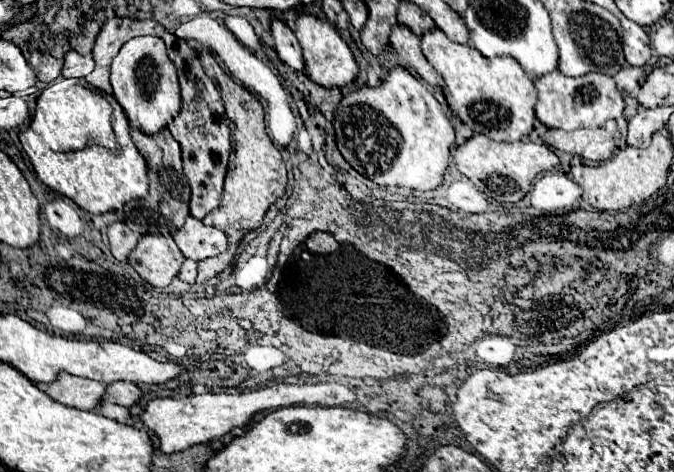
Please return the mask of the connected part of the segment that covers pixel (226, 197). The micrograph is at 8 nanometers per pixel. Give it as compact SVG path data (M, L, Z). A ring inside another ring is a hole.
M203 50L199 54L199 58L203 64L203 70L217 82L217 86L221 90L221 98L223 98L223 104L225 104L225 110L229 116L231 140L233 140L233 150L229 156L229 170L225 176L225 188L221 194L221 206L203 218L203 222L207 226L215 226L221 232L225 232L225 236L229 240L229 248L215 258L207 258L207 260L199 262L197 282L207 282L213 276L221 274L231 264L241 238L247 232L257 230L263 224L263 216L265 216L269 204L279 200L285 194L287 170L285 170L279 150L271 144L271 138L265 132L261 102L247 88L243 88L241 84L237 84L235 80L229 78L225 74L225 70L217 64L217 60L211 52Z

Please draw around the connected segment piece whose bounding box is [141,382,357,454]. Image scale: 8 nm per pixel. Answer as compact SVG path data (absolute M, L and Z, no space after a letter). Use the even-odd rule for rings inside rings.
M275 384L271 388L261 388L255 392L237 394L201 394L187 398L155 398L145 408L141 420L159 436L159 448L165 454L185 450L195 444L219 438L233 428L241 428L253 420L255 414L265 410L277 410L295 404L317 404L317 406L343 406L353 402L357 396L353 390L341 384Z

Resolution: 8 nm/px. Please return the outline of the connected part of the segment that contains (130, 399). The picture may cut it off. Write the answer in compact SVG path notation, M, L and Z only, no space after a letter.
M115 382L115 384L107 386L107 394L105 394L103 400L131 408L141 398L143 398L143 390L137 384L131 384L131 382Z

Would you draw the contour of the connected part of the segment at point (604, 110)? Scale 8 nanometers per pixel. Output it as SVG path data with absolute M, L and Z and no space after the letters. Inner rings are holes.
M553 70L535 80L539 100L535 104L535 116L549 128L579 130L579 128L599 128L609 118L619 118L623 114L623 96L615 88L615 80L607 74L585 74L571 78Z

